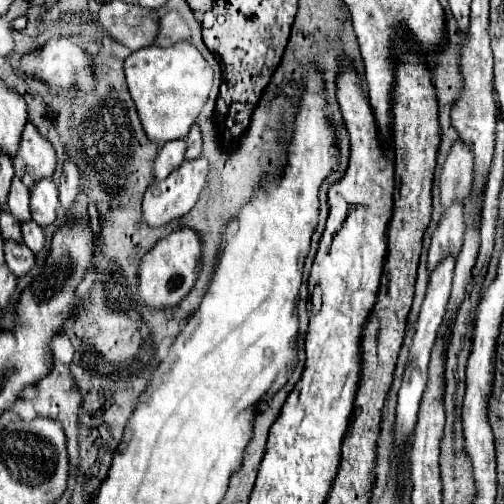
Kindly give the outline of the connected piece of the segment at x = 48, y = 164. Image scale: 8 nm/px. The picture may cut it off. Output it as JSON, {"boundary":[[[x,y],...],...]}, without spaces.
{"boundary":[[[28,121],[20,135],[18,153],[14,157],[16,175],[26,187],[32,187],[42,177],[52,177],[56,167],[56,153],[52,143]]]}

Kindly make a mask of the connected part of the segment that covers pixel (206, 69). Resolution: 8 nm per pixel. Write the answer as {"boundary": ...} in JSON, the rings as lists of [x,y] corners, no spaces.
{"boundary":[[[178,41],[170,47],[142,47],[124,61],[128,89],[150,141],[166,143],[188,135],[192,123],[208,101],[214,79],[214,71],[210,77],[210,69],[212,67],[190,41]]]}

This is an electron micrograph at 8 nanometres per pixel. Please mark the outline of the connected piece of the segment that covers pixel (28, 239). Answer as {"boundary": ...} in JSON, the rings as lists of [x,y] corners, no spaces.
{"boundary":[[[34,221],[22,223],[22,239],[34,253],[40,253],[40,249],[44,247],[44,231]]]}

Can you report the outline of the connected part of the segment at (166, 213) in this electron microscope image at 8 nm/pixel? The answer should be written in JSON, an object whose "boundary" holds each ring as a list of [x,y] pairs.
{"boundary":[[[198,157],[192,161],[184,161],[174,173],[170,173],[170,177],[162,179],[162,181],[154,181],[142,201],[142,217],[150,227],[160,227],[166,225],[174,219],[180,219],[182,215],[186,215],[198,201],[204,185],[208,181],[208,159]]]}

